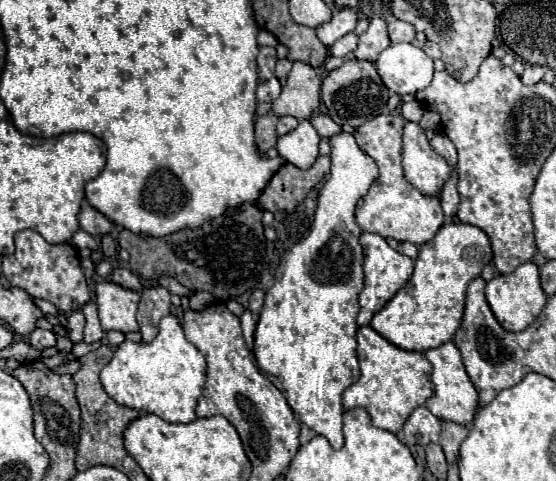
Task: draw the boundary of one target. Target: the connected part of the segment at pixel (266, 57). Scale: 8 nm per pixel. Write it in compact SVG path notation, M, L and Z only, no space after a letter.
M262 46L258 54L258 78L262 82L274 76L274 64L276 64L276 50L270 46Z

